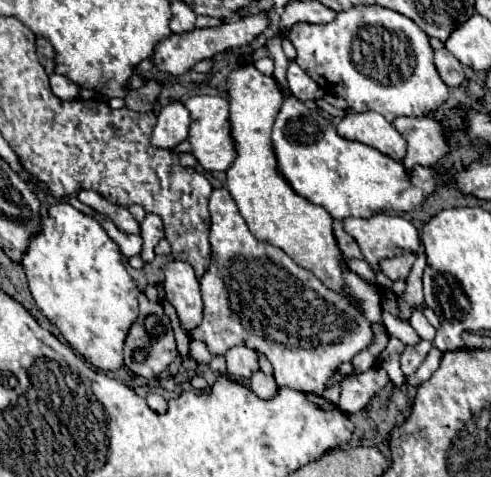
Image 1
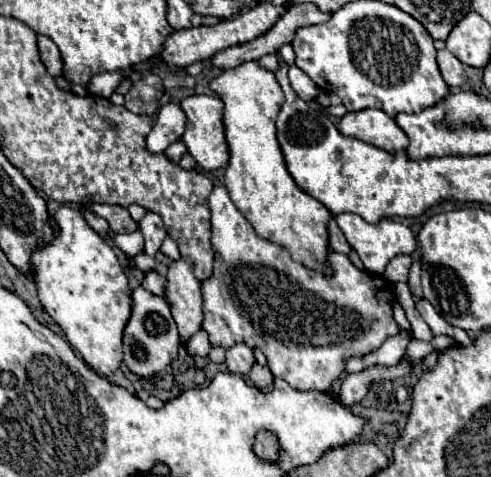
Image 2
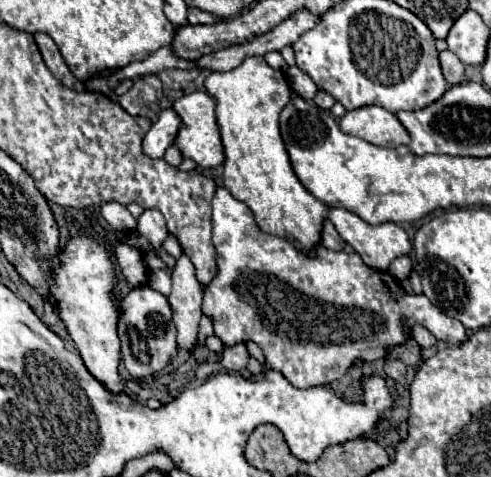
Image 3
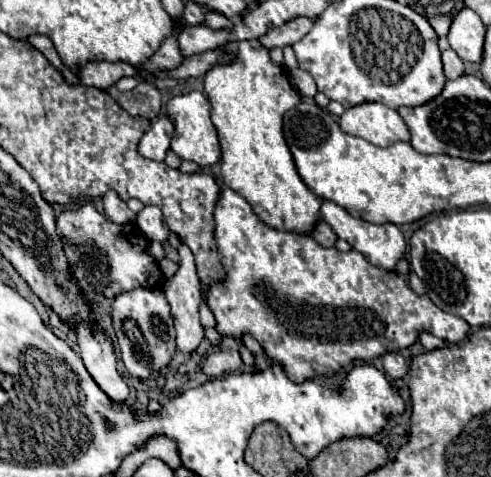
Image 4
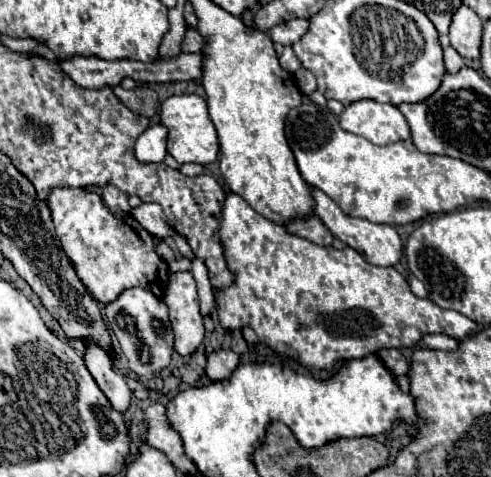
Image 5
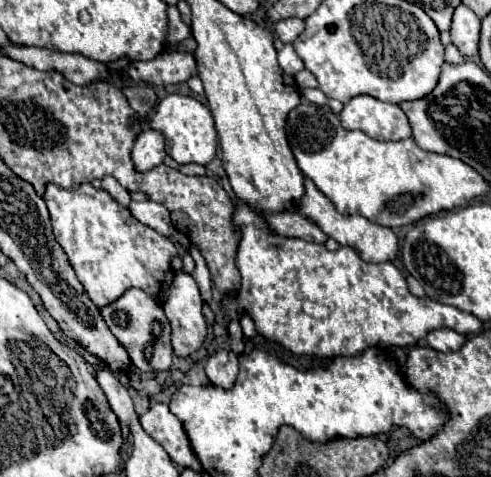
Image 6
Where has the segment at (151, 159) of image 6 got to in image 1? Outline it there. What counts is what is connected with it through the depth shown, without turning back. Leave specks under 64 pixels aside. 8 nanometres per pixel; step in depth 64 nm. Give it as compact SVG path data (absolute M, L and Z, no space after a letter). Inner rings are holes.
M172 102L162 108L152 132L152 144L158 148L176 148L188 138L190 112L182 102Z

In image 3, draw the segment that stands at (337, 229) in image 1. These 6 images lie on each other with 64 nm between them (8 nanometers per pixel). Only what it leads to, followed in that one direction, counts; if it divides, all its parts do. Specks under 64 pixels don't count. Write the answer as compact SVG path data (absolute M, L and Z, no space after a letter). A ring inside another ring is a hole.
M326 220L324 230L322 230L322 246L328 250L344 250L344 240L340 238L340 234L336 232L330 220Z

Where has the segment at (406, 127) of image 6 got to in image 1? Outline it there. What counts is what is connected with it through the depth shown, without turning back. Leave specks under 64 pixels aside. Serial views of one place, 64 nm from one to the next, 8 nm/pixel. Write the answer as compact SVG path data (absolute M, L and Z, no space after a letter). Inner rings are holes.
M348 112L336 130L342 138L368 144L396 162L406 156L406 140L378 112Z

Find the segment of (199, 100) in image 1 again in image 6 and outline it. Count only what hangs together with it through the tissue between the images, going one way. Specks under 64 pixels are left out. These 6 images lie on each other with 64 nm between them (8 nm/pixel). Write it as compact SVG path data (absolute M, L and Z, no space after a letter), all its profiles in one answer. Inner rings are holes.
M180 94L166 96L162 102L158 102L150 126L166 136L166 154L172 156L178 164L196 162L206 166L216 156L218 138L212 114L202 102L198 102L192 96L180 96Z

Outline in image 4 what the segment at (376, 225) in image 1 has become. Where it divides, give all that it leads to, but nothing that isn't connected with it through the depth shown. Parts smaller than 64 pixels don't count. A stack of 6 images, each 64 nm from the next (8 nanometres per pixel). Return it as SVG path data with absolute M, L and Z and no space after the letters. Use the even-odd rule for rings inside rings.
M322 200L322 208L320 208L320 214L322 218L332 226L332 230L338 234L338 238L346 240L354 250L358 250L372 266L378 266L378 268L388 268L388 270L394 270L396 262L404 256L406 252L406 240L404 240L404 234L398 230L396 224L370 224L362 218L354 218L350 216L344 208L340 208L338 204L334 202L328 202L328 200Z

